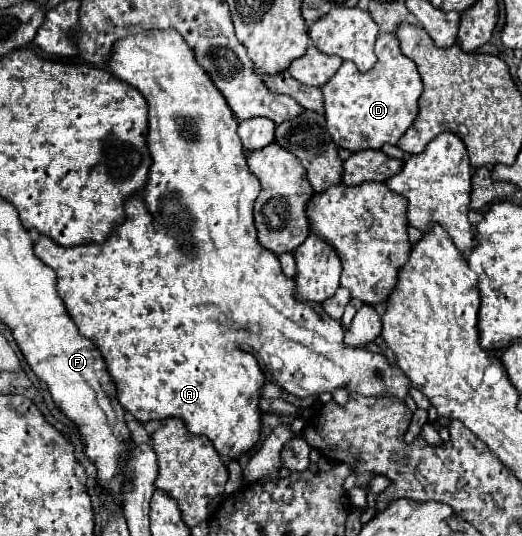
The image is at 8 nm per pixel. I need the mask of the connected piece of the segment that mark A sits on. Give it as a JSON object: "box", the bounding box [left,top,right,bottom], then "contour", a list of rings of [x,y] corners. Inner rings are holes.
{"box":[33,29,409,459],"contour":[[[149,29],[149,31],[143,31],[139,35],[129,35],[125,39],[119,39],[113,45],[113,51],[111,51],[105,67],[121,81],[131,83],[149,103],[147,147],[149,147],[153,163],[149,167],[147,185],[139,193],[131,195],[125,201],[125,221],[121,225],[113,227],[113,231],[109,233],[105,243],[83,243],[77,247],[63,247],[45,235],[39,235],[33,249],[35,249],[35,255],[45,265],[49,265],[51,269],[57,271],[57,293],[63,299],[65,309],[67,309],[69,317],[75,321],[79,333],[83,337],[91,339],[95,343],[95,347],[101,351],[105,365],[107,365],[107,373],[111,375],[113,385],[117,389],[117,399],[119,399],[121,407],[127,409],[135,419],[139,419],[143,423],[151,421],[151,419],[167,419],[171,415],[179,417],[185,421],[185,425],[189,425],[191,433],[209,437],[213,447],[221,455],[225,455],[227,459],[237,459],[241,453],[249,451],[259,439],[261,411],[259,411],[257,403],[259,403],[259,389],[265,383],[265,379],[269,379],[271,383],[277,383],[281,389],[285,389],[287,393],[291,393],[299,399],[309,397],[309,395],[319,395],[319,393],[333,393],[339,387],[345,387],[349,395],[359,393],[365,397],[405,399],[409,393],[409,381],[405,381],[405,375],[401,375],[401,371],[395,365],[391,365],[387,361],[387,357],[381,353],[373,353],[369,349],[359,349],[359,347],[347,347],[343,343],[345,331],[341,327],[341,321],[327,315],[321,305],[297,303],[293,299],[293,279],[285,279],[281,265],[279,265],[279,259],[273,257],[273,253],[269,253],[267,249],[263,249],[257,243],[255,225],[253,225],[253,203],[259,195],[259,179],[247,167],[245,153],[243,153],[243,147],[241,147],[241,141],[237,135],[237,119],[235,119],[233,111],[229,109],[227,101],[217,91],[217,87],[211,83],[211,77],[207,75],[207,71],[197,63],[195,51],[185,43],[185,39],[175,29]],[[167,195],[177,197],[179,207],[183,205],[183,209],[181,209],[183,213],[167,213],[171,209],[167,205]]]}

